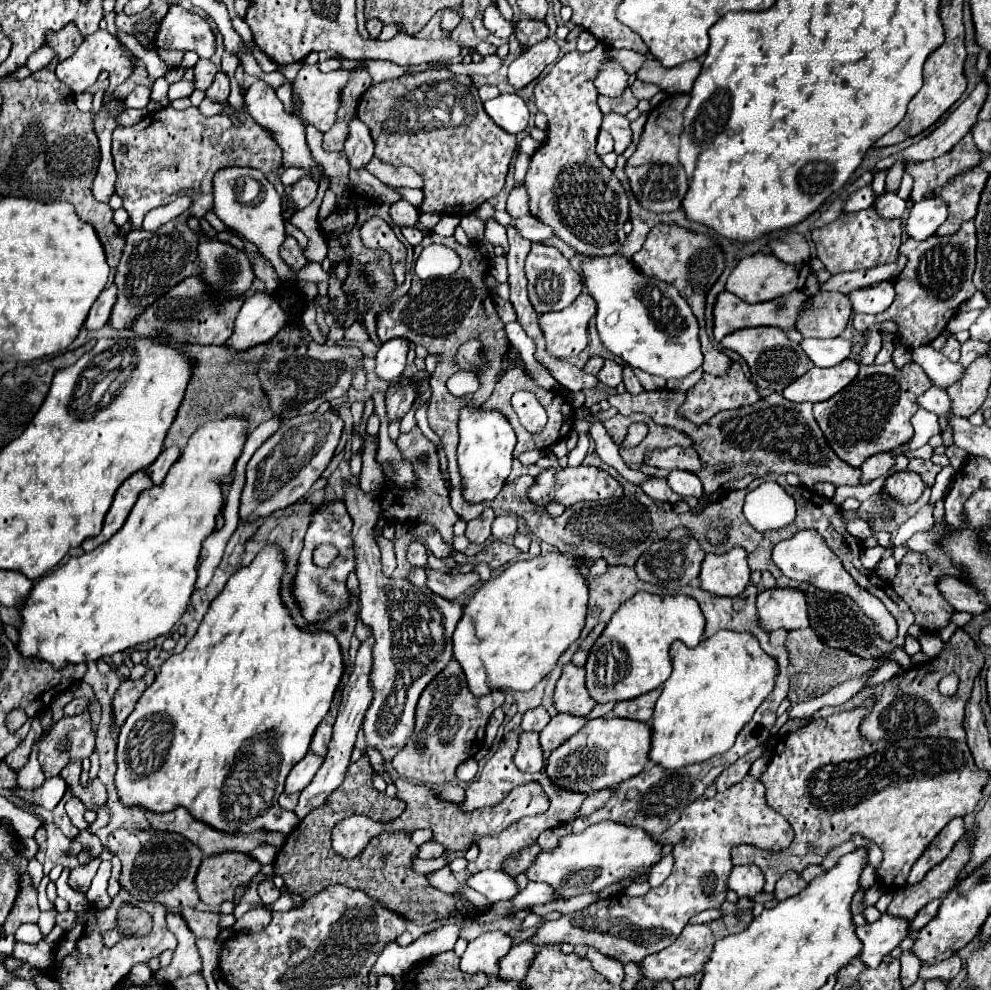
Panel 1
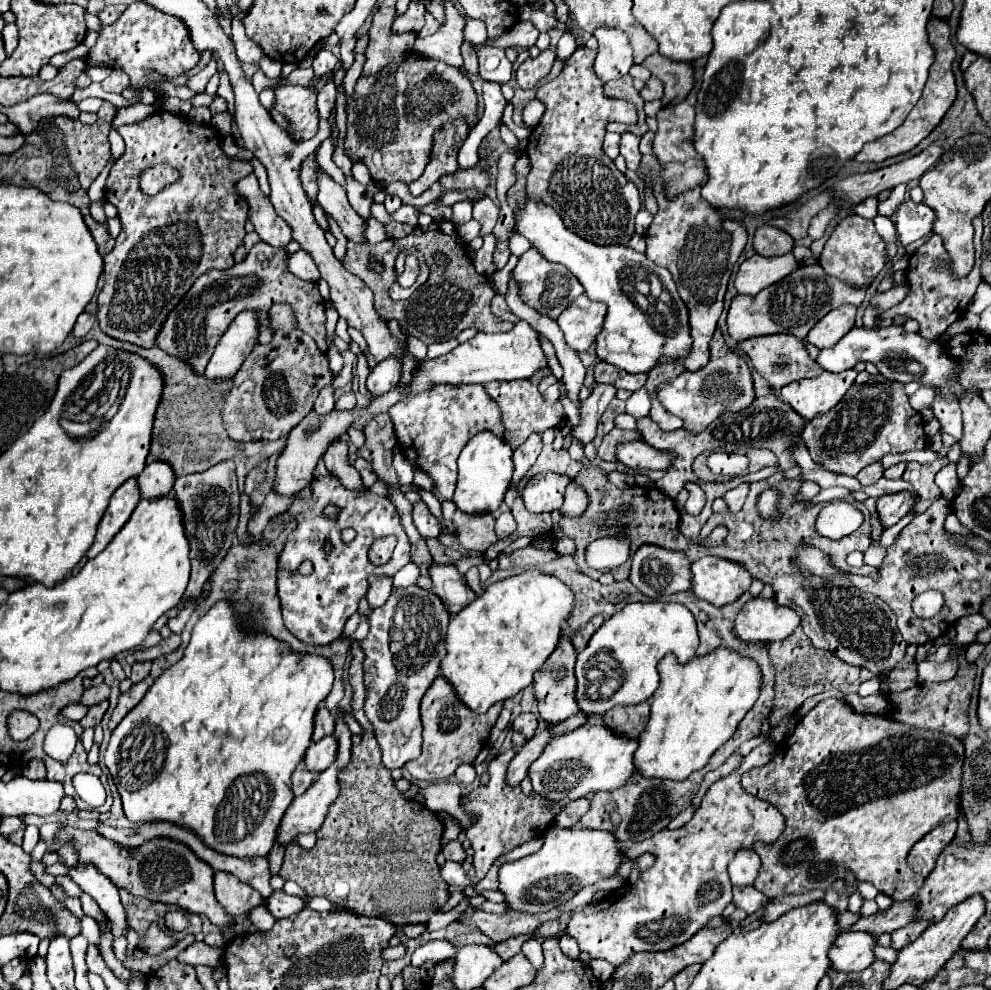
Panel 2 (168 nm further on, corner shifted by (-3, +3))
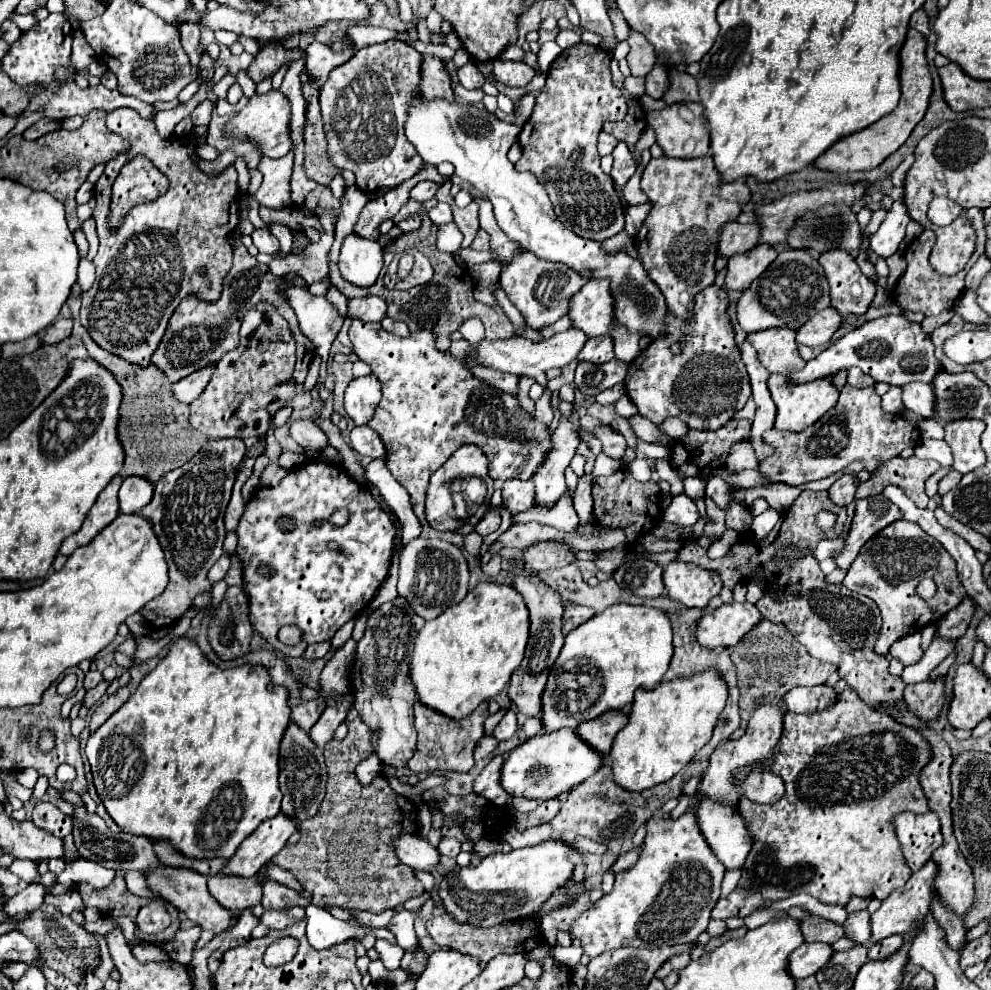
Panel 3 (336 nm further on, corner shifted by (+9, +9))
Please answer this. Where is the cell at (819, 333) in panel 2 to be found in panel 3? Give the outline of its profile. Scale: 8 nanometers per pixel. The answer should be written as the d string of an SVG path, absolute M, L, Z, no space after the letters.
M828 307L824 311L818 311L814 317L806 321L804 327L800 327L796 341L798 345L810 345L810 347L826 345L832 339L832 335L840 329L840 325L842 325L840 313Z

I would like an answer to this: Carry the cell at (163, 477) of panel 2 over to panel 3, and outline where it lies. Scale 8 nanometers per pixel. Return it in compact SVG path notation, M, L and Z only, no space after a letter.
M126 477L120 487L120 513L138 513L152 499L154 487L142 477Z

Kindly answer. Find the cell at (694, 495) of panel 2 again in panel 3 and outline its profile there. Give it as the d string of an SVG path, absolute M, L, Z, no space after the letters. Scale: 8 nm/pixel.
M688 495L672 497L672 503L664 511L664 521L676 523L676 525L682 525L682 527L692 527L698 519L700 519L698 507L696 507L694 499L690 499Z

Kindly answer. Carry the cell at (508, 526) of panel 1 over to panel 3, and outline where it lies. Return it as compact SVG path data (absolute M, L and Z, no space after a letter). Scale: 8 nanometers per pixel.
M488 511L488 513L482 517L482 521L474 527L474 531L476 531L478 535L486 537L486 535L494 533L498 527L500 527L500 513L498 513L498 511Z

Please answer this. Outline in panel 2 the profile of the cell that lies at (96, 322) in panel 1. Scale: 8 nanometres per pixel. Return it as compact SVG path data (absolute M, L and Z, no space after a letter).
M84 311L84 313L78 317L78 321L76 321L76 325L74 325L74 331L72 331L72 333L74 333L76 337L84 337L84 335L92 329L94 321L96 321L96 315L94 315L94 313Z

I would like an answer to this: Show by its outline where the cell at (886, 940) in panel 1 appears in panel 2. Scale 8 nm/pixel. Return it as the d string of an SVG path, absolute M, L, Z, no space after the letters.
M868 931L840 933L828 953L832 967L838 971L864 971L876 961L876 941L878 937L868 935Z

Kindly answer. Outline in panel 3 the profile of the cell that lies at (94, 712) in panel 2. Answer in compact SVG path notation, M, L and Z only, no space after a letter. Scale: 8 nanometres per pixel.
M102 681L98 687L94 687L94 689L86 691L86 697L84 697L84 705L86 705L86 707L92 707L92 705L96 705L96 703L100 701L100 697L106 693L108 685L110 685L108 681Z

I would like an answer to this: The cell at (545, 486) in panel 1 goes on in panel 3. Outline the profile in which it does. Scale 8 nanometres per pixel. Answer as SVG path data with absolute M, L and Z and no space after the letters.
M504 481L502 503L510 513L522 513L534 505L534 485L532 481Z

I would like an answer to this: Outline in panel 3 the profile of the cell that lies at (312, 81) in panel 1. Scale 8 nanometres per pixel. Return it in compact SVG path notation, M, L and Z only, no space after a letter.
M268 91L266 95L254 95L248 105L238 111L238 115L230 117L224 135L234 137L238 141L250 141L256 145L260 155L264 157L284 157L290 149L290 137L288 137L288 121L290 121L290 105L288 99L280 91Z

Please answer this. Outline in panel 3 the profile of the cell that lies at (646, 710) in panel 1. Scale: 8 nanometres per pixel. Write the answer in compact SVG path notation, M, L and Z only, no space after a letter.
M610 711L598 719L578 725L576 733L582 741L588 741L588 745L592 745L592 749L596 749L598 753L602 753L606 757L610 753L616 733L626 725L626 721L628 721L628 717L624 713Z

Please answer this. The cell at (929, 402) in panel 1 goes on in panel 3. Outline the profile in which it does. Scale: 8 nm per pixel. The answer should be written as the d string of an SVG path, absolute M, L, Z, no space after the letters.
M890 387L890 391L882 397L882 409L886 413L902 413L902 389L900 387Z

